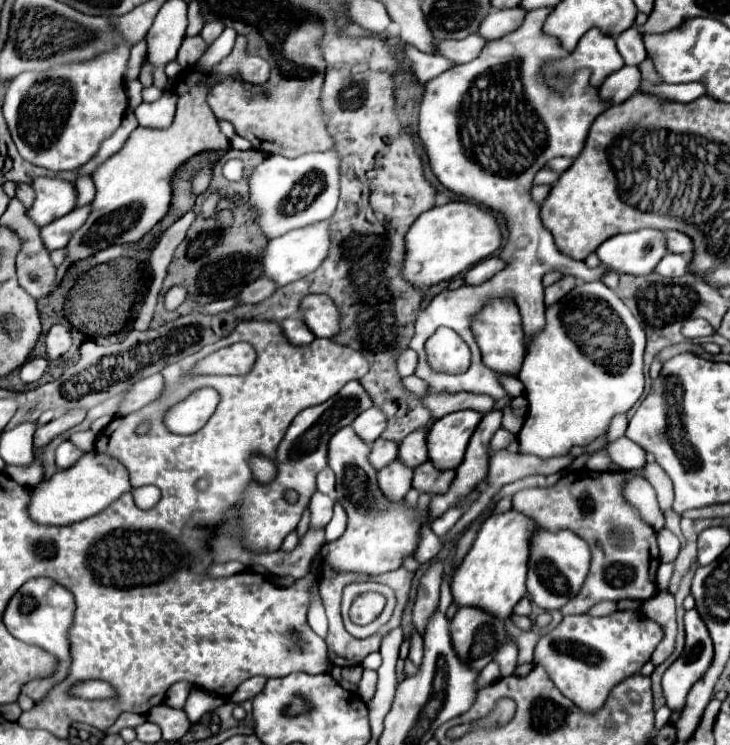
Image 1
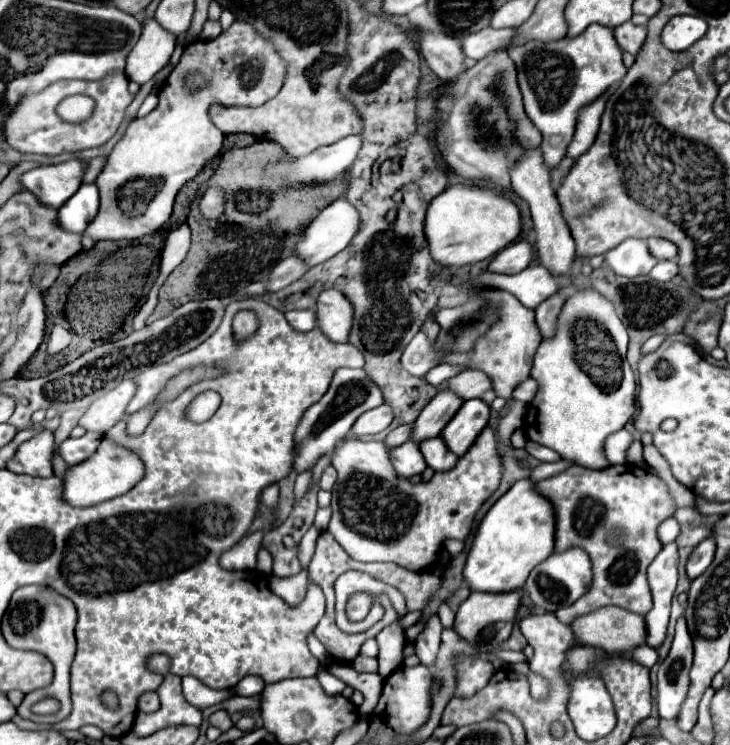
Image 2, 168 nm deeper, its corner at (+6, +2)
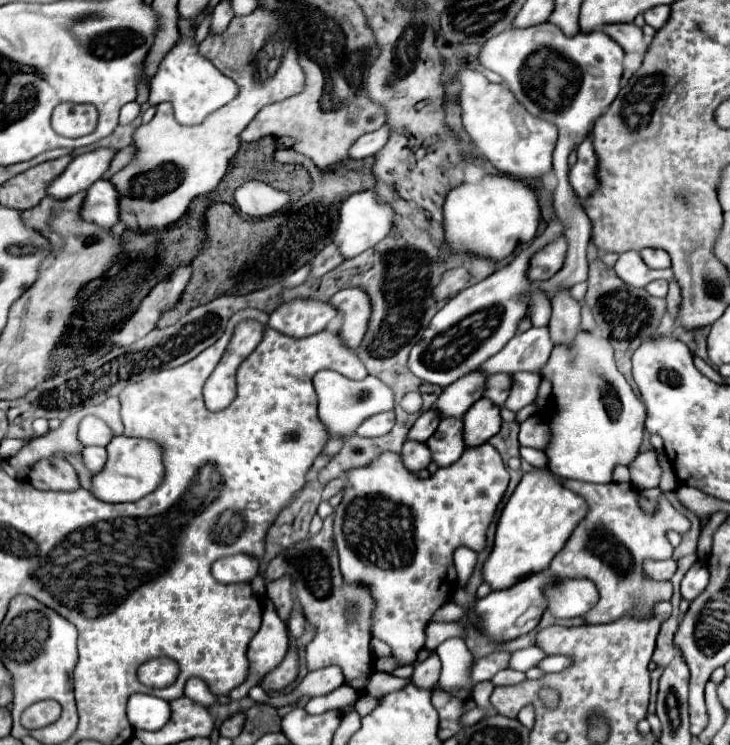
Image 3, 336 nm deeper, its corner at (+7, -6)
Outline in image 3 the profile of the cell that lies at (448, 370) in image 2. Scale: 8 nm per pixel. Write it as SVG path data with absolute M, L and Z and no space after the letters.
M529 328L527 332L521 332L513 336L501 352L491 356L485 364L479 366L485 374L497 374L497 372L535 372L539 374L543 364L547 364L551 356L553 344L549 338L549 328Z

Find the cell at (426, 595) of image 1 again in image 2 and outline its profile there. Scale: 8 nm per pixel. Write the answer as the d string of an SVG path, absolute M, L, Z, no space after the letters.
M432 614L426 624L424 630L418 634L418 638L414 640L414 650L416 656L420 658L422 664L432 666L436 662L438 656L438 648L440 648L440 632L442 632L442 624L438 614Z

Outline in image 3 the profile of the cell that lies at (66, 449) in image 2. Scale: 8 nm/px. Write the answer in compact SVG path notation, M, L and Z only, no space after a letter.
M87 446L87 448L83 450L83 462L85 462L85 466L87 466L93 474L101 472L101 468L103 468L105 462L107 462L107 452L105 452L105 448L101 448L101 446Z

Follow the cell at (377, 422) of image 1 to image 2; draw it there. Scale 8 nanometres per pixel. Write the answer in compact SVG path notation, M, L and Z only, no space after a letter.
M380 404L374 410L364 412L352 426L352 434L354 436L364 436L364 434L378 434L384 428L388 428L388 424L392 422L392 408L388 404Z

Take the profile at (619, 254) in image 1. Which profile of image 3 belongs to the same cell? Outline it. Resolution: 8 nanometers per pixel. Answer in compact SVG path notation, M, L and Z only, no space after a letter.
M623 252L615 264L615 272L617 276L635 286L635 288L645 288L649 282L657 280L657 278L673 278L671 270L651 270L639 256L639 252Z

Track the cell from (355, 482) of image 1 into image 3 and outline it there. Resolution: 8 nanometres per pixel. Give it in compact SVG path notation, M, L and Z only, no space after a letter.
M485 442L475 448L465 448L463 456L451 464L451 468L439 468L425 480L415 472L409 472L403 458L393 452L383 452L375 462L365 468L349 470L347 476L349 486L345 488L341 504L335 508L335 544L343 580L347 584L359 582L369 586L371 598L375 600L371 636L387 642L401 664L413 664L417 652L425 644L425 628L431 616L451 600L453 592L441 592L441 586L453 570L455 548L467 546L475 552L485 548L485 534L507 490L509 472L501 462L499 452Z

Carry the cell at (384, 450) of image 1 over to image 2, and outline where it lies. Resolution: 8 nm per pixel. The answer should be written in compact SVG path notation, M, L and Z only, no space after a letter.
M408 424L392 430L392 432L384 438L384 444L388 444L388 448L396 448L396 446L404 444L404 442L408 440L408 436L410 436L410 430L412 430L412 428L410 428Z

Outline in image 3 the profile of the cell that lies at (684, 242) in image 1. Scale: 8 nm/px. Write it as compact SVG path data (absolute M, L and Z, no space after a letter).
M643 248L639 252L643 256L643 262L649 268L671 268L671 260L669 254L665 250L655 250L655 248Z

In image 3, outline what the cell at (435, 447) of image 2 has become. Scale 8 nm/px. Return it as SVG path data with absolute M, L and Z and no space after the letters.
M463 418L459 420L441 420L439 428L435 434L427 440L431 452L433 452L433 462L437 462L441 468L451 466L457 462L465 450L463 444Z

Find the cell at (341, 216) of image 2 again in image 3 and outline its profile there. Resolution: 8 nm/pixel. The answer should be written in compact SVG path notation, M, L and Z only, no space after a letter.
M365 190L365 192L353 194L341 206L339 226L335 230L333 242L339 244L339 250L343 252L345 258L353 258L353 256L365 252L367 248L375 246L377 242L381 242L387 236L387 232L391 232L391 228L393 228L393 216L395 216L395 212L391 208L391 204L387 204L375 192Z

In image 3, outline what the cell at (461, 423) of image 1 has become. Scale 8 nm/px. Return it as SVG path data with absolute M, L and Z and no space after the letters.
M481 398L477 400L469 412L463 416L465 422L465 446L477 446L487 442L491 436L495 436L501 428L501 414L499 406L491 404L491 400Z

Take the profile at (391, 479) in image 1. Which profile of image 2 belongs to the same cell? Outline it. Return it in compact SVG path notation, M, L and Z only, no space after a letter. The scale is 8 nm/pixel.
M404 442L402 446L392 448L390 460L392 460L396 474L402 478L410 478L410 476L422 474L426 470L426 462L422 458L422 452L414 442Z

